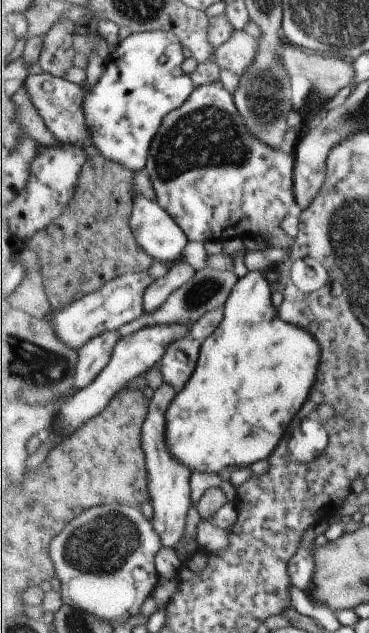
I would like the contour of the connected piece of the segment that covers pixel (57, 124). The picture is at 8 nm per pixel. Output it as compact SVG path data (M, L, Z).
M91 55L88 60L88 79L83 84L72 83L66 78L62 79L51 73L43 72L40 75L31 75L26 80L26 89L34 102L35 108L43 117L49 130L63 143L79 143L86 148L90 158L96 155L97 148L91 140L91 134L87 130L86 112L84 109L88 93L105 74L108 60L99 55Z

